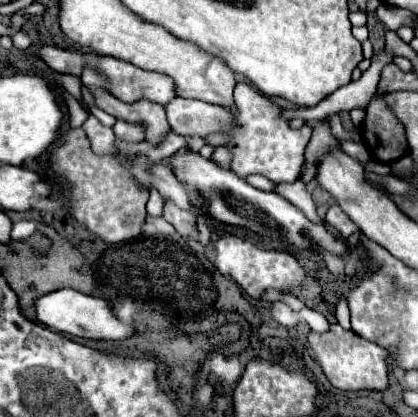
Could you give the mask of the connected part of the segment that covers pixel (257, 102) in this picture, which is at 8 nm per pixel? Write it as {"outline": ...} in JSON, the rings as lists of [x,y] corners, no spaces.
{"outline":[[[246,81],[236,83],[234,87],[234,107],[236,111],[232,111],[232,115],[236,127],[230,127],[226,131],[228,143],[224,145],[232,153],[230,169],[238,177],[258,173],[274,183],[294,183],[296,179],[300,179],[304,149],[312,137],[312,127],[304,125],[300,129],[292,129],[290,121],[282,115],[282,109]]]}

